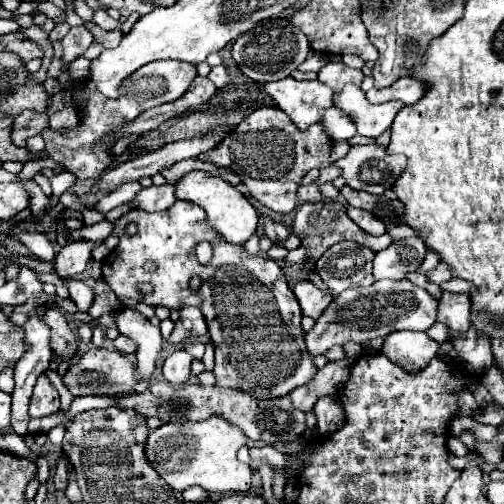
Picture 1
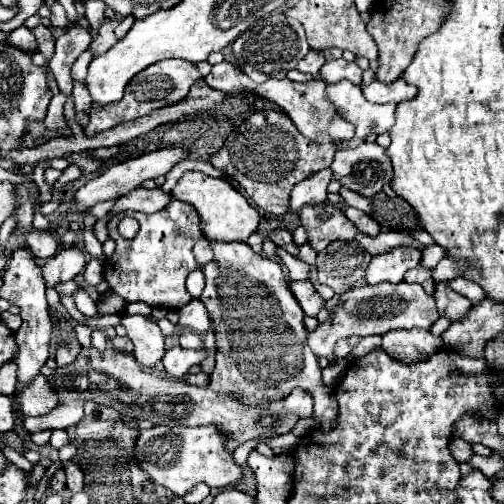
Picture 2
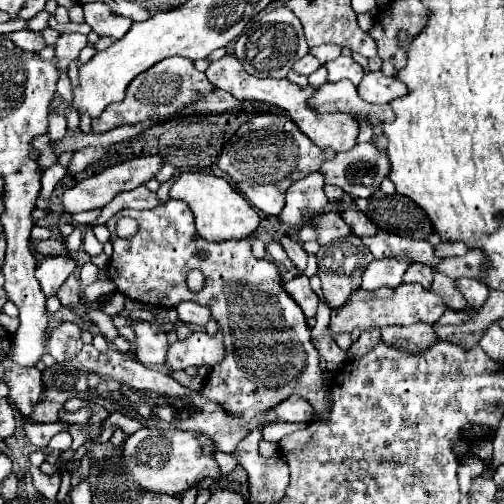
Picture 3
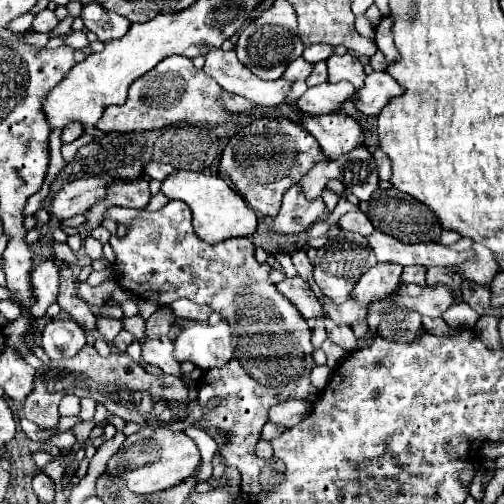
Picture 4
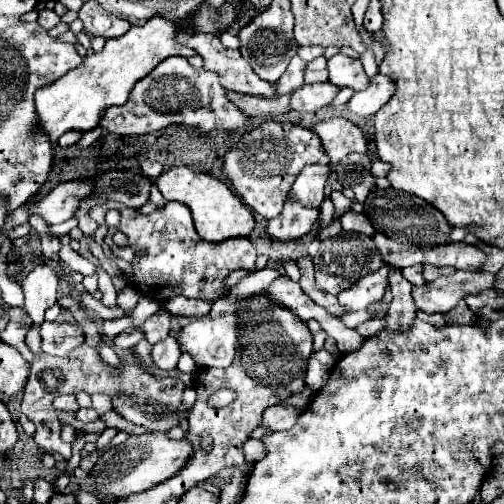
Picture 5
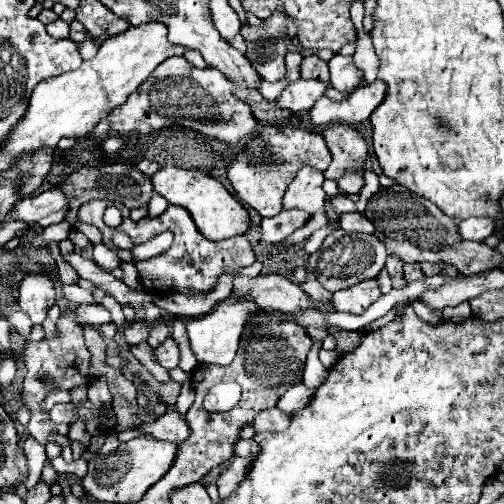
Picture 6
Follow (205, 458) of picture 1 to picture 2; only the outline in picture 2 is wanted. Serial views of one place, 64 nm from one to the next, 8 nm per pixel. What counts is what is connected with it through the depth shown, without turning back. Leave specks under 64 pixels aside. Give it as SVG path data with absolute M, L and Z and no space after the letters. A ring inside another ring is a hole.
M154 426L150 430L142 430L136 442L136 458L154 484L170 488L180 496L198 482L206 482L210 488L228 488L244 476L242 466L232 460L232 452L226 448L224 430L218 426Z

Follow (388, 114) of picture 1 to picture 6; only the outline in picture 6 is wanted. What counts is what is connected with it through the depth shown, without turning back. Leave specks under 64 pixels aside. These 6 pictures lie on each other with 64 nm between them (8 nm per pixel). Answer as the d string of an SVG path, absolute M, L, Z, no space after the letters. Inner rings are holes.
M300 80L296 84L290 84L276 102L278 106L288 108L290 112L308 112L316 104L316 100L324 96L326 88L328 88L326 82Z

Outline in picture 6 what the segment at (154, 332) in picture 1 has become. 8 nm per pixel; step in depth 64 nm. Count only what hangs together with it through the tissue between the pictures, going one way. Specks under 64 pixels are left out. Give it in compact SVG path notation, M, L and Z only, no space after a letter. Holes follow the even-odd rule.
M168 336L156 350L154 350L154 354L156 354L156 360L158 360L158 364L160 366L164 366L166 370L170 370L170 368L176 368L178 366L178 358L180 358L180 352L178 352L178 344L174 342L174 338L172 336Z

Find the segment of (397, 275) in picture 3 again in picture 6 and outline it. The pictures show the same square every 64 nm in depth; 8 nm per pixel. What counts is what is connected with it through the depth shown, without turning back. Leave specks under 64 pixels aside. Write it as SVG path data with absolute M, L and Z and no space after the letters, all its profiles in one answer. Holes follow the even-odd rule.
M364 280L352 288L334 292L332 298L332 310L336 312L350 312L350 314L362 314L372 302L376 302L382 296L378 280Z

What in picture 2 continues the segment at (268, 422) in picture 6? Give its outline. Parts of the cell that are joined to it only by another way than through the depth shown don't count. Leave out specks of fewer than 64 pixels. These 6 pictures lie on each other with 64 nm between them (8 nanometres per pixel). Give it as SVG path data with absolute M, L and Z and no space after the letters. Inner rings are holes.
M294 388L284 402L286 402L286 408L290 412L296 412L300 418L312 416L312 396L304 388Z

